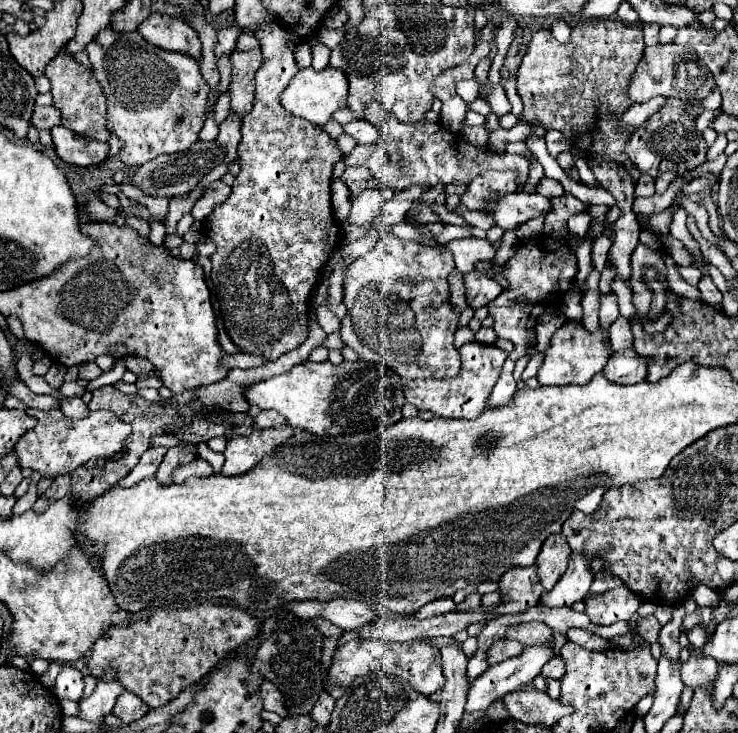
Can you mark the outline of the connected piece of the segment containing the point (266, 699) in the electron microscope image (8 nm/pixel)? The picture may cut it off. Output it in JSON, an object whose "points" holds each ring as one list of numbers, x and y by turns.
{"points":[[264,681,260,687,260,697,266,711,274,711,280,717,288,717,288,709,284,709,284,699,282,699,282,693,276,689,276,685,272,685,270,681]]}

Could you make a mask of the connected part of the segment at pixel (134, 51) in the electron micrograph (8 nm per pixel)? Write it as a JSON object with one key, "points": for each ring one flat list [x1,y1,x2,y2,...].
{"points":[[104,29,86,47,94,75,108,99,106,127,124,141,120,161,140,167,160,153,188,151,206,121,208,83,200,75,196,59,150,45,140,33,116,33]]}

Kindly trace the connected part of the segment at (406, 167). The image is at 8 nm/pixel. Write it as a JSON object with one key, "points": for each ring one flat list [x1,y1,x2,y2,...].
{"points":[[368,105,364,111,364,119,374,123,380,131,380,137,372,145,358,145,348,157,346,165,350,167,368,167,380,185,380,189,392,189,402,191,410,185,424,185,424,187,436,187,436,185,448,185,454,181,470,183,478,173,496,169,516,169,520,177,516,177,516,185,524,185,528,179,528,161,520,155,494,155,488,151,488,147,476,147,468,143,460,133,452,135,448,129,444,129,440,123,432,121,418,121,418,123,404,123,392,117,392,113,384,111,382,105]]}

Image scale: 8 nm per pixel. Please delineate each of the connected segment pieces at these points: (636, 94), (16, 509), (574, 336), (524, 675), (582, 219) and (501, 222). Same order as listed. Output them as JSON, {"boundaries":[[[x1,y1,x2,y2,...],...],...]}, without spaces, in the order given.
{"boundaries":[[[670,43,670,45,654,45,654,47,646,47,642,61,638,63,638,69,632,77,630,89,628,89,628,97,634,103,644,103,656,95,662,97,676,97,676,99,704,99,710,89,716,85,710,69,698,61,688,61,680,57,680,45]],[[34,471,34,473,32,473,32,477,30,477,31,483,27,493,18,498,13,507,13,515,21,515,28,509,33,507,34,503,37,500,37,485,40,479,42,479,42,477,40,477,40,473,36,473,36,471]],[[570,319,568,323,564,323,552,337,550,341,552,345,548,347,548,351,544,353,544,363,538,369,538,381,540,385,580,385,580,383,588,383,596,373,600,373,608,361,608,357,612,355,610,349,610,339,608,333,598,329,596,333,590,333,584,329,582,321,574,321]],[[532,645,532,647,524,647,522,655,506,659,502,663,496,663,492,667,488,667,474,683,472,689,468,693,468,703,466,703,466,711,482,711,486,709,490,703,494,703,496,699,502,699,504,695,520,689,522,685,532,685,534,677,540,673,540,669,554,657,554,649,552,645]],[[582,211,582,213,570,217,570,221,568,221,568,229,570,229,572,237,576,237,578,243,582,243,582,239,586,237,586,231,588,231,590,221,592,221,592,217,590,217,588,211]],[[508,193,504,197,500,197,496,203,490,205,490,215,496,217,498,221,498,227,502,229,514,229,516,225,528,221,528,219,534,219,534,217,540,217,540,215,546,215,552,211,552,201,538,195,538,193]]]}

